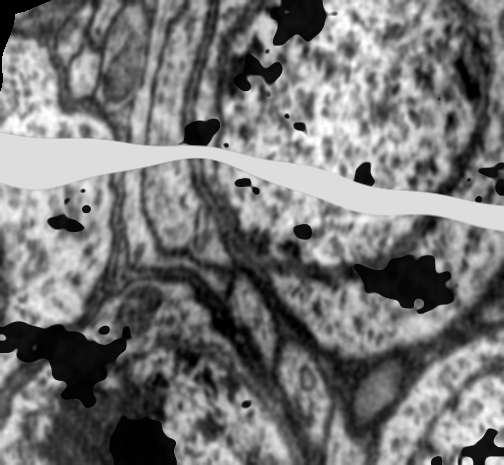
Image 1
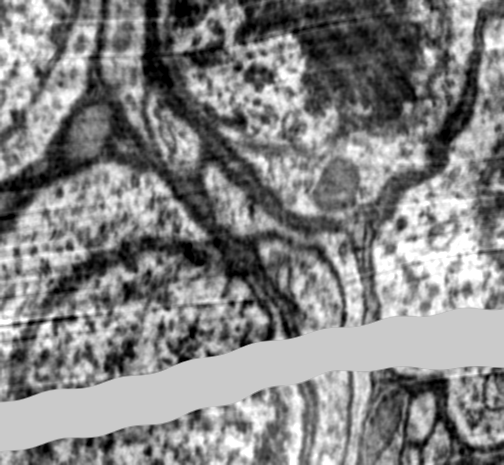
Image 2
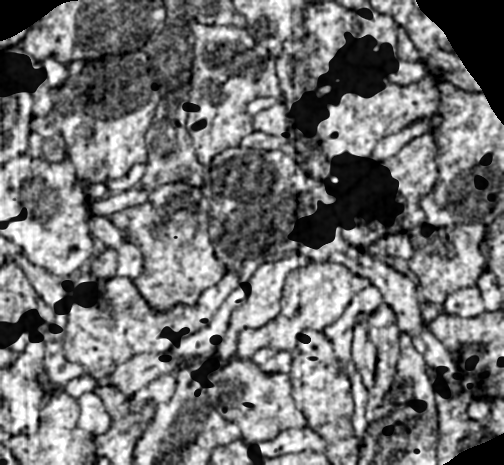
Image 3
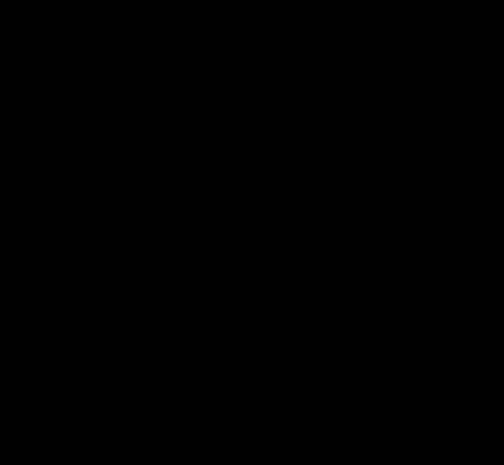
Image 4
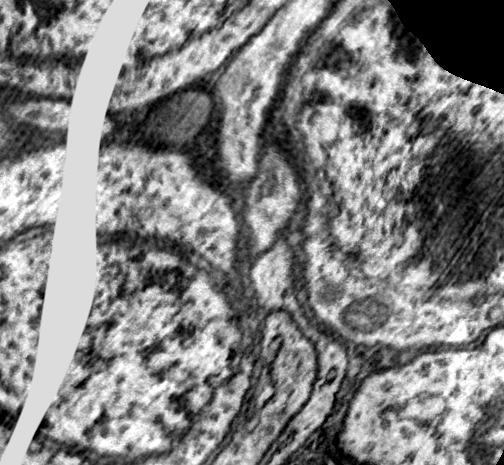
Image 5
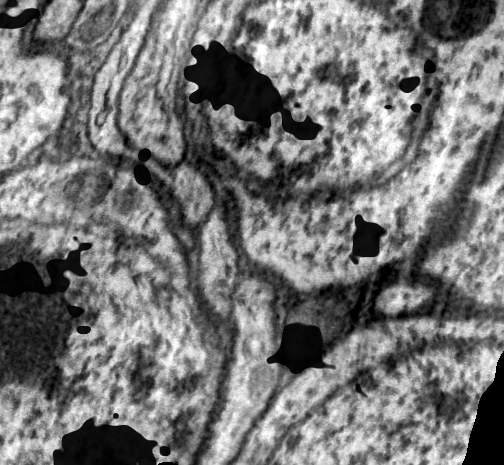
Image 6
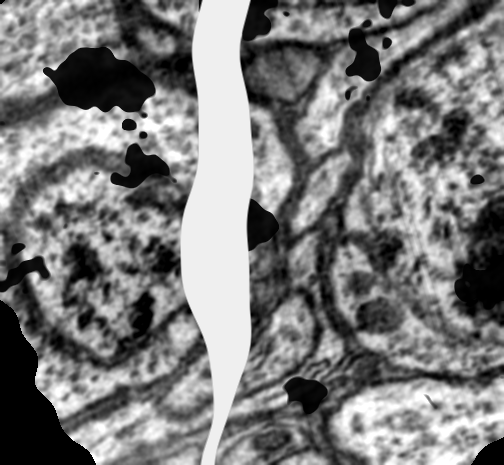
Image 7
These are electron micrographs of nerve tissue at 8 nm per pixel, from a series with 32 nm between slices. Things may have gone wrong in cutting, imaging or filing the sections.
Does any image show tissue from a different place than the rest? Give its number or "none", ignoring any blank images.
3

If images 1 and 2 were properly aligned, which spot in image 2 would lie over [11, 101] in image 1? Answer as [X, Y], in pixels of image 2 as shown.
[490, 387]

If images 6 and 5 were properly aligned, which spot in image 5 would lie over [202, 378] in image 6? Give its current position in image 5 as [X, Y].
[298, 101]

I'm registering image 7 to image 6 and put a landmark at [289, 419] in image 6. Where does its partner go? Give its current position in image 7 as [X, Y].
[356, 11]

